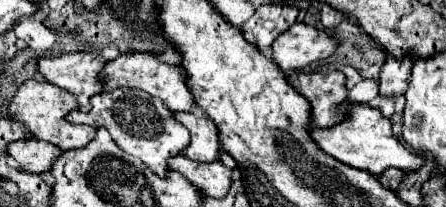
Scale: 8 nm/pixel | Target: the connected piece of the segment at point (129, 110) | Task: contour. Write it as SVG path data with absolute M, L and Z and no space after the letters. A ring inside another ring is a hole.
M117 88L111 92L101 92L91 96L91 110L71 110L65 120L71 124L87 124L87 126L103 126L109 130L111 138L117 146L129 156L141 158L151 172L157 176L167 174L167 158L177 156L189 144L189 132L175 118L173 112L159 100L149 96L137 88Z

